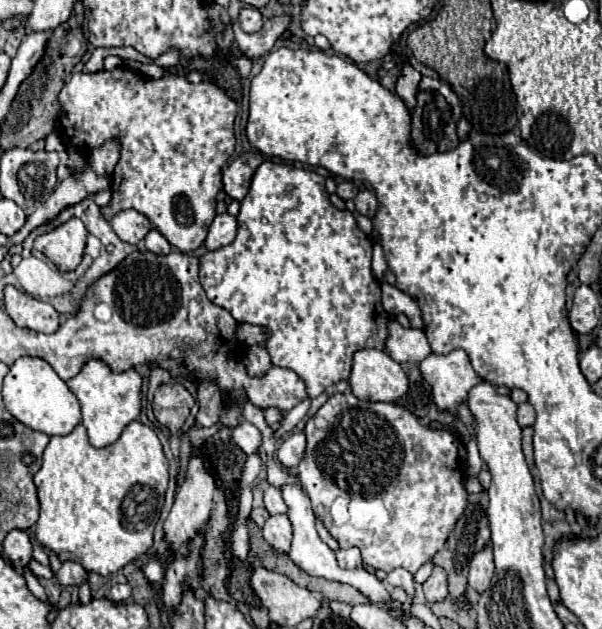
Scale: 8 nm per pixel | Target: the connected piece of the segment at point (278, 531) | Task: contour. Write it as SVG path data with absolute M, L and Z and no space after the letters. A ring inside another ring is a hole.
M276 514L270 516L262 528L264 540L278 552L288 552L290 550L290 542L292 542L292 526L286 514Z

